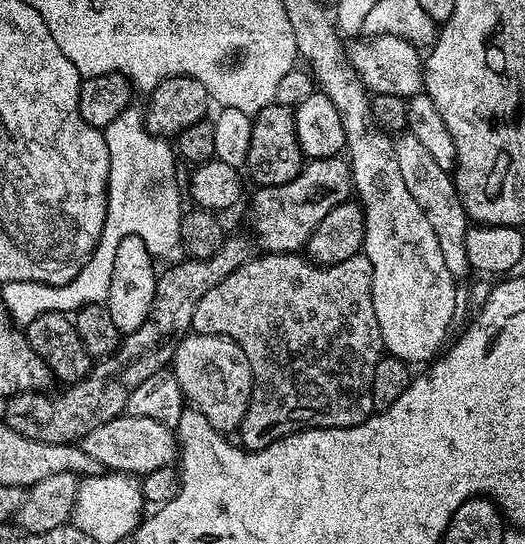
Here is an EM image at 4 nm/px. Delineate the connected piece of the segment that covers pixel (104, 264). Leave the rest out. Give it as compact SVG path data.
M134 111L117 115L102 134L105 147L109 147L107 214L101 239L91 252L90 268L110 271L113 255L117 255L117 243L126 237L139 237L152 257L162 259L179 245L181 219L185 212L182 195L175 189L167 189L167 184L175 177L172 142L148 133L144 114Z

